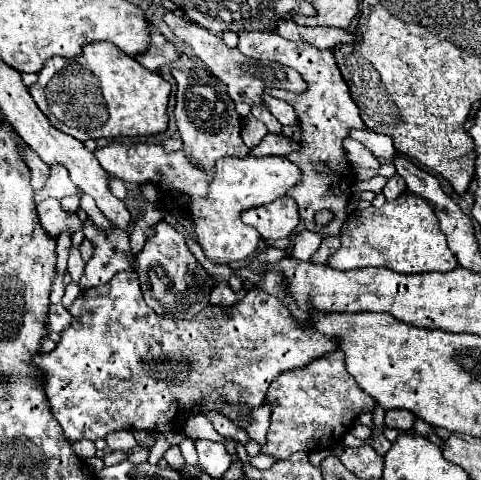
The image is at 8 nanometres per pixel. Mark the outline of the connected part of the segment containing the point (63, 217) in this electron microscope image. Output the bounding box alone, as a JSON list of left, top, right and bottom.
[37,198,79,236]

